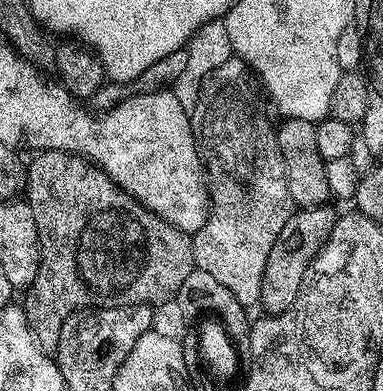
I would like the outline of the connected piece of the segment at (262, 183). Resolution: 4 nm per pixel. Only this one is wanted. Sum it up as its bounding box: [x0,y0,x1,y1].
[191,55,295,307]

